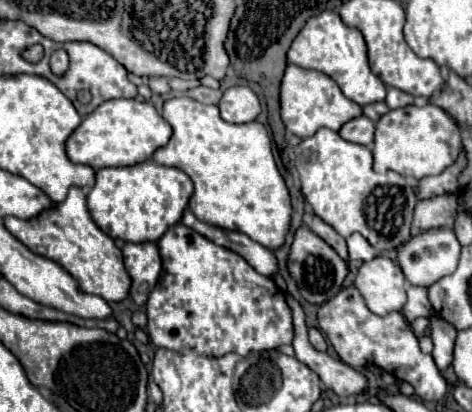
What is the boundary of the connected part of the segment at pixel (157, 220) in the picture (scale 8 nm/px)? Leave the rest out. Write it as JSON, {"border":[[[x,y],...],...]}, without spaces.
{"border":[[[148,160],[126,168],[100,168],[86,202],[92,220],[110,238],[124,242],[158,242],[158,236],[162,236],[170,224],[180,222],[192,190],[192,180],[182,170]]]}

